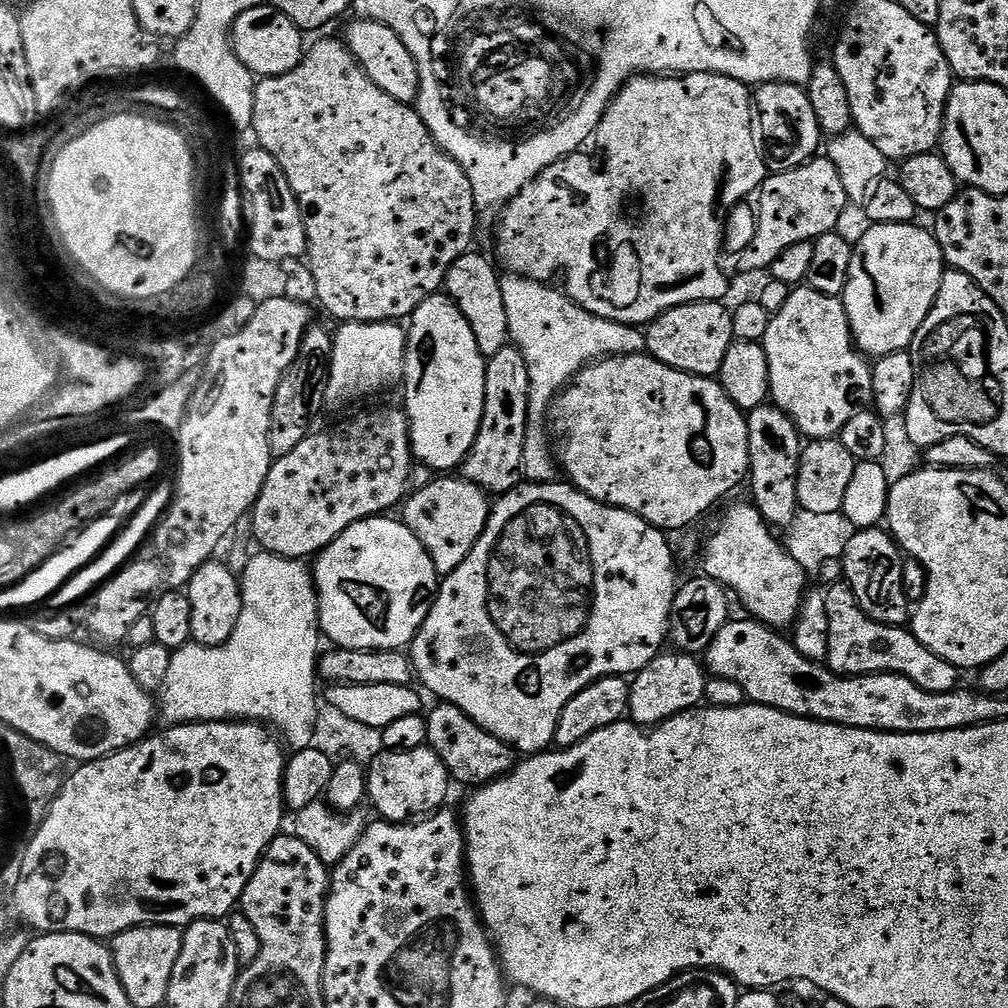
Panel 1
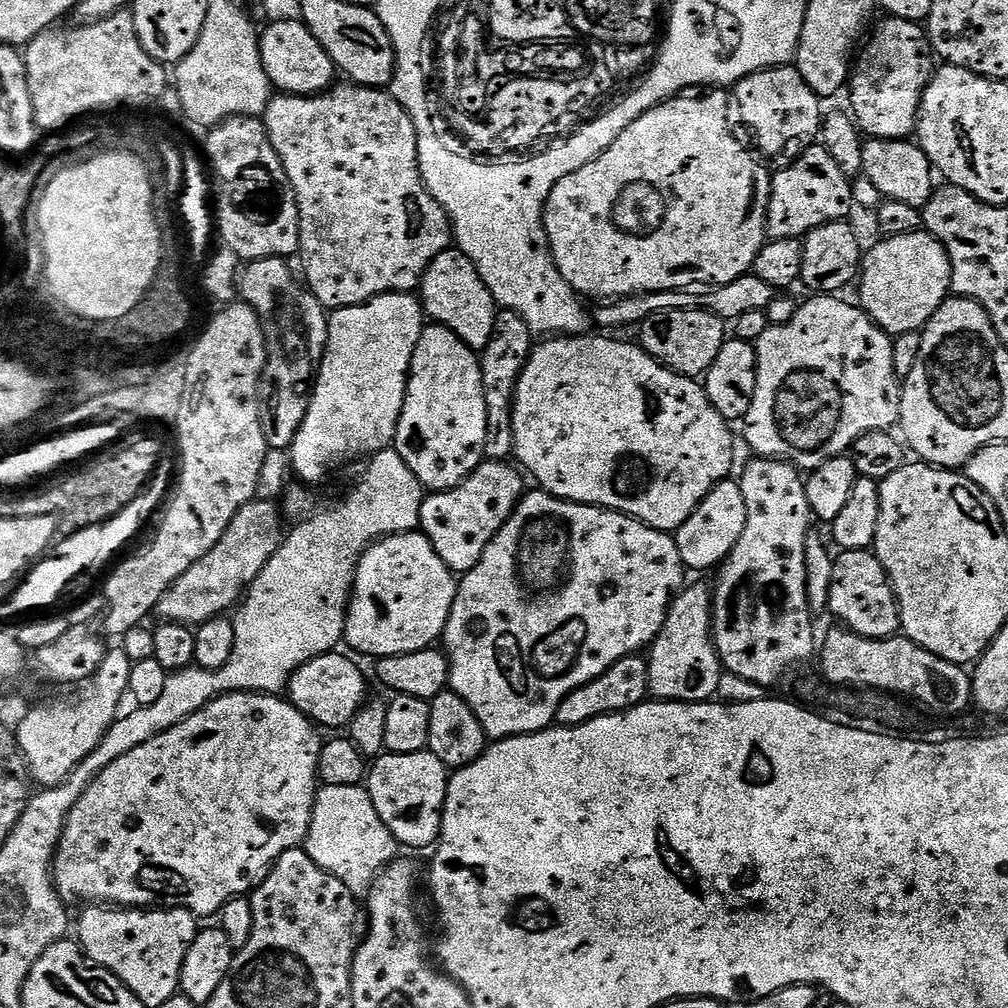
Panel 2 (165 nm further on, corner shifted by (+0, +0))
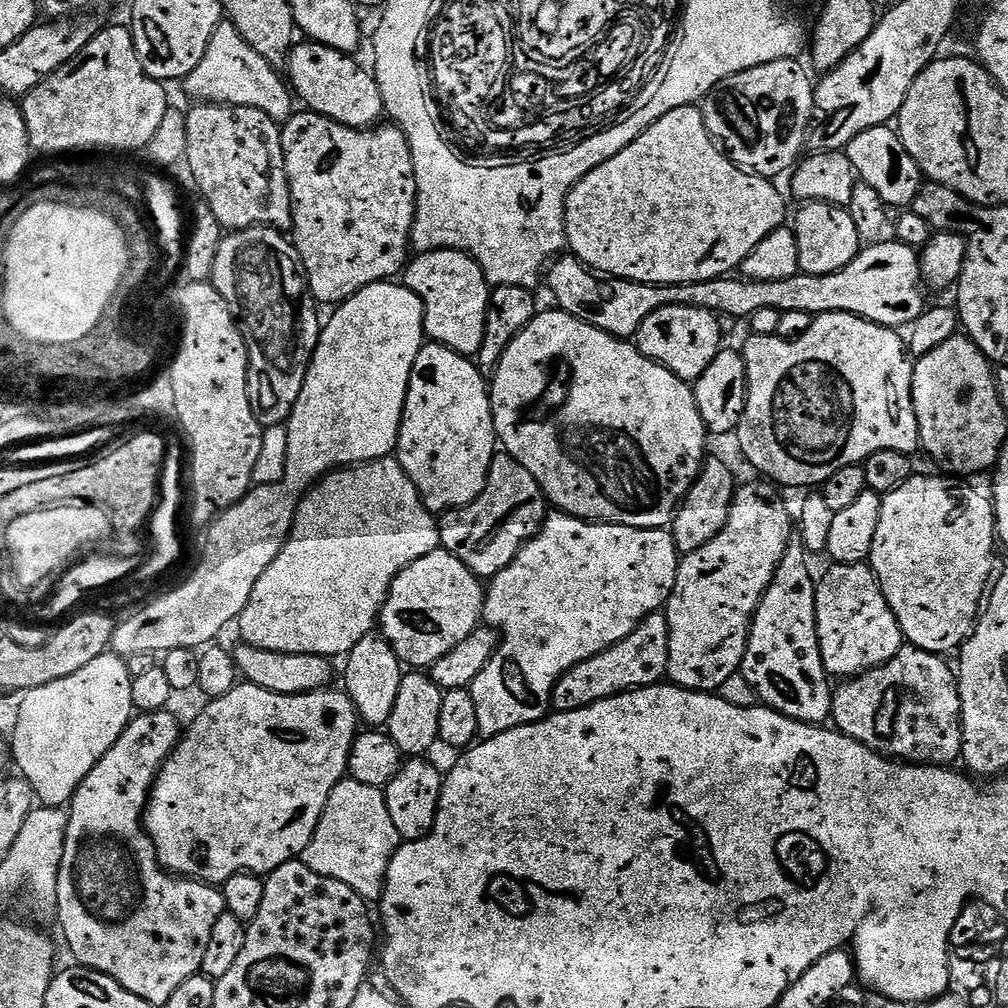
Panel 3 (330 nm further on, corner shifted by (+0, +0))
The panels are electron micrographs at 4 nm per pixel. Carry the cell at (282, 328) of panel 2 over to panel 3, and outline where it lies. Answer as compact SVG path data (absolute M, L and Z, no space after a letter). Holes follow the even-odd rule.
M241 228L229 231L218 246L210 282L230 306L244 334L248 347L248 397L250 410L254 410L254 418L258 418L264 428L283 425L294 410L294 402L298 402L298 394L302 394L302 382L320 341L322 327L322 316L320 320L316 313L318 301L308 289L308 278L304 274L304 266L300 262L295 243L283 231L275 228Z

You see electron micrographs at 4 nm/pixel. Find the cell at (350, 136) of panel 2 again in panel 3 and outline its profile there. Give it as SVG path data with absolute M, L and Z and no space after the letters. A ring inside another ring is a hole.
M296 110L293 111L290 119L283 121L280 137L282 138L284 169L288 171L288 185L292 195L292 226L290 232L294 237L300 262L304 266L304 274L308 278L308 289L312 291L313 298L321 305L339 306L354 294L358 294L358 290L362 290L366 286L387 281L389 278L399 277L410 259L412 227L416 221L416 175L414 174L414 162L408 145L408 135L392 122L380 122L370 128L351 128L345 124L334 122L317 112Z

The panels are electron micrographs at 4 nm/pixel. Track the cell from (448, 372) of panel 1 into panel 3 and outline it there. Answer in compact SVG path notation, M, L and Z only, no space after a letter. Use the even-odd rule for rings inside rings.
M425 343L418 358L414 358L414 366L410 370L404 417L400 423L394 456L414 482L426 510L433 514L443 514L474 502L474 498L478 498L486 486L492 457L497 452L492 397L485 373L469 357L441 344Z

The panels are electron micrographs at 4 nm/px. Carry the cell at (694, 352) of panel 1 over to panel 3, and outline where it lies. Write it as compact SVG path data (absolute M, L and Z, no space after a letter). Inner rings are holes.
M668 304L665 308L654 310L654 314L650 314L644 319L642 326L638 326L634 343L646 358L666 366L666 370L670 370L678 378L695 382L706 370L706 366L710 366L710 362L714 362L714 358L722 351L720 324L716 320L719 320L717 313L710 312L706 308L695 308L689 304Z

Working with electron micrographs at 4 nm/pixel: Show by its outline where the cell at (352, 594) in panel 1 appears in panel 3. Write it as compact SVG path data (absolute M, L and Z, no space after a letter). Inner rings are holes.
M442 547L435 548L430 554L410 562L394 578L384 609L380 611L379 631L391 642L401 665L412 670L431 669L432 664L438 662L438 658L450 654L450 650L454 650L458 642L470 638L474 629L481 627L485 591L481 577L472 573L466 562L454 558L454 554L450 554Z

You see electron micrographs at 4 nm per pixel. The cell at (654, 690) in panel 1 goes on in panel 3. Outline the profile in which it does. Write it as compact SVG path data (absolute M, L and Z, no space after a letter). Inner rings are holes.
M755 479L737 487L728 521L720 533L698 550L687 553L678 566L678 578L666 605L666 615L670 630L667 679L679 688L715 693L726 678L739 673L740 663L744 661L748 649L752 615L766 594L793 537L794 516L788 513L788 504L780 497L781 489L767 479Z

